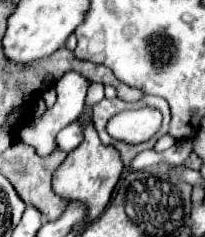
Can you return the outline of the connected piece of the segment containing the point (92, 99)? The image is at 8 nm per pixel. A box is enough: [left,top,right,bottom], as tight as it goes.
[86,83,104,105]

